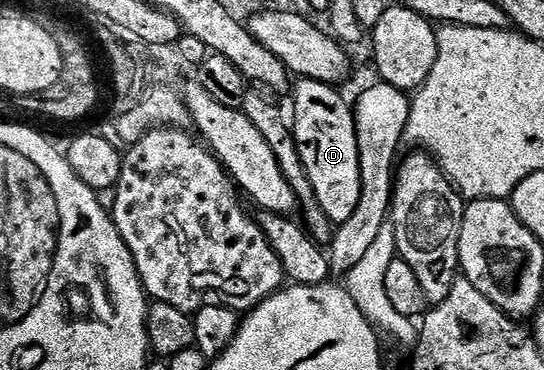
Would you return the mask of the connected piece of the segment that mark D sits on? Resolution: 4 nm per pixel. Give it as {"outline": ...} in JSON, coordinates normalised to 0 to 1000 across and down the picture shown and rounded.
{"outline":[[[551,211],[542,219],[540,249],[542,238],[537,314],[533,303],[537,368],[585,546],[612,608],[623,611],[651,578],[665,532],[665,459],[660,457],[651,292],[618,251],[619,241],[608,227]]]}

